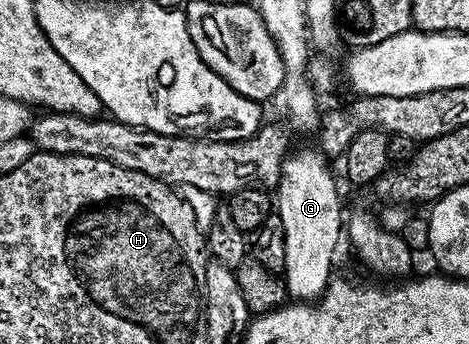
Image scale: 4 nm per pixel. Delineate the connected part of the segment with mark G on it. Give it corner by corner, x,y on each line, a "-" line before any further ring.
318,150
299,151
288,154
283,160
283,176
279,178
277,188
277,213
285,229
285,269
283,275
287,284
287,293
295,301
315,301
327,290
333,278
331,262
335,259
335,250
345,231
345,211
339,204
339,191
335,188
335,179
327,168
328,160

